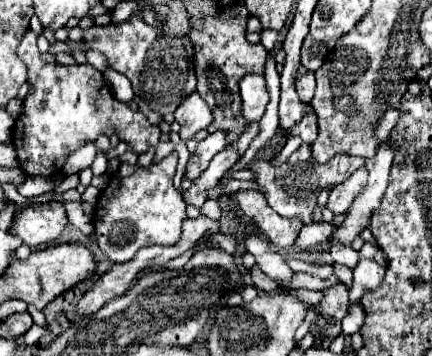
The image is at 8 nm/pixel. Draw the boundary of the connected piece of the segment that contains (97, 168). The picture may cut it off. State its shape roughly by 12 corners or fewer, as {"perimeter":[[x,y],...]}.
{"perimeter":[[98,151],[91,165],[93,175],[99,176],[107,170],[106,153]]}

